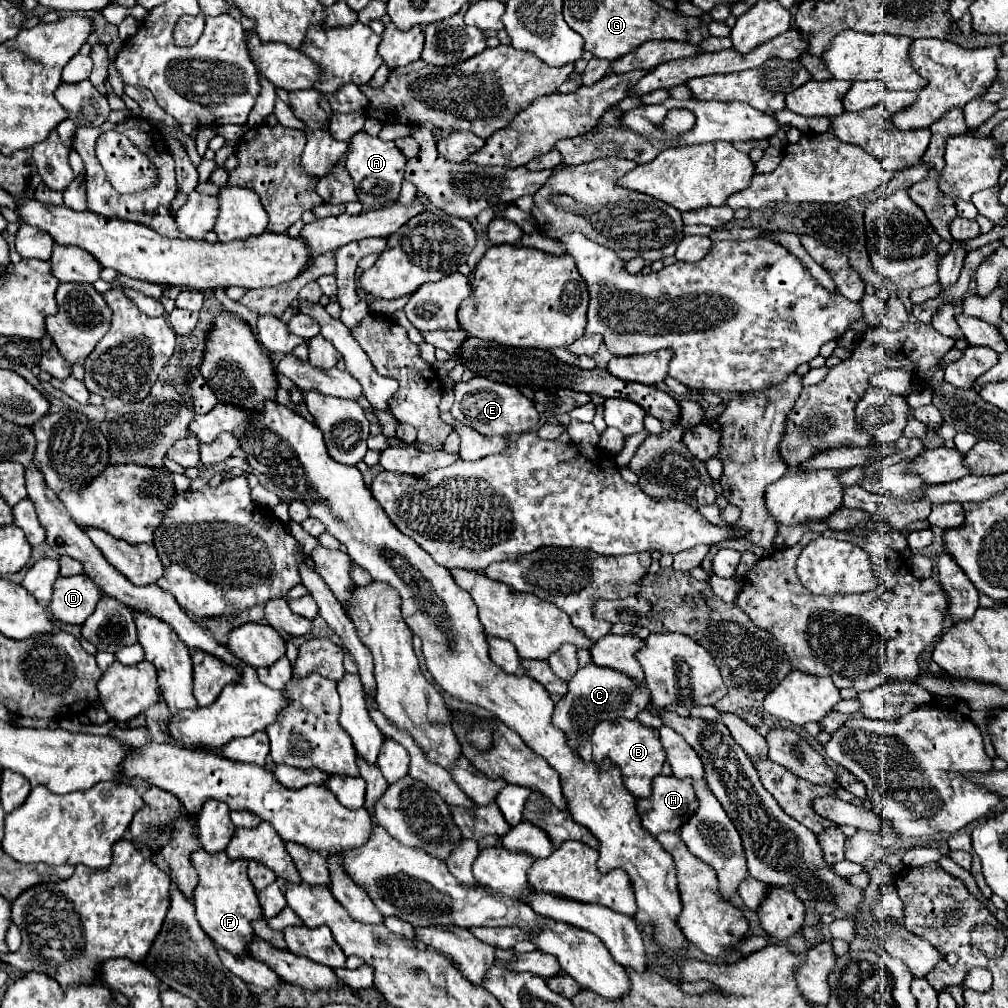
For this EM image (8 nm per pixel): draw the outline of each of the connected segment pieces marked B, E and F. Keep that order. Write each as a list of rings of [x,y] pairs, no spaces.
[[[618,718],[614,721],[599,722],[592,732],[592,748],[592,760],[600,764],[602,758],[608,756],[620,768],[626,790],[636,798],[646,798],[650,794],[652,780],[660,774],[660,768],[666,762],[658,730],[642,726],[638,720]]]
[[[472,378],[468,382],[458,382],[454,386],[454,406],[452,406],[452,416],[464,424],[470,424],[474,430],[478,430],[484,436],[504,436],[504,434],[524,434],[532,432],[538,426],[538,412],[534,404],[518,390],[506,384],[498,384],[494,380],[484,380],[484,378]]]
[[[196,850],[190,860],[198,870],[198,886],[192,892],[192,904],[196,908],[198,924],[218,946],[234,954],[246,954],[246,944],[254,936],[252,920],[262,918],[256,890],[246,874],[248,860],[230,860],[226,852],[210,854],[206,850]]]

